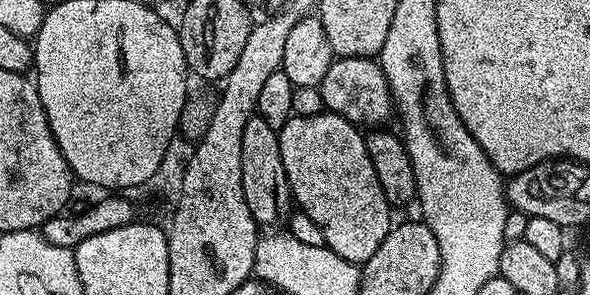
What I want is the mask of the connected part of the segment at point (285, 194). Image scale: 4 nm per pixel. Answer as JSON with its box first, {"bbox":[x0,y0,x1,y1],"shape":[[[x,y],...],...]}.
{"bbox":[240,113,292,229],"shape":[[[256,113],[251,115],[248,125],[244,125],[240,173],[244,177],[244,201],[248,201],[248,209],[259,228],[274,229],[277,223],[285,224],[292,210],[292,196],[284,173],[284,157],[280,157],[278,131]]]}

